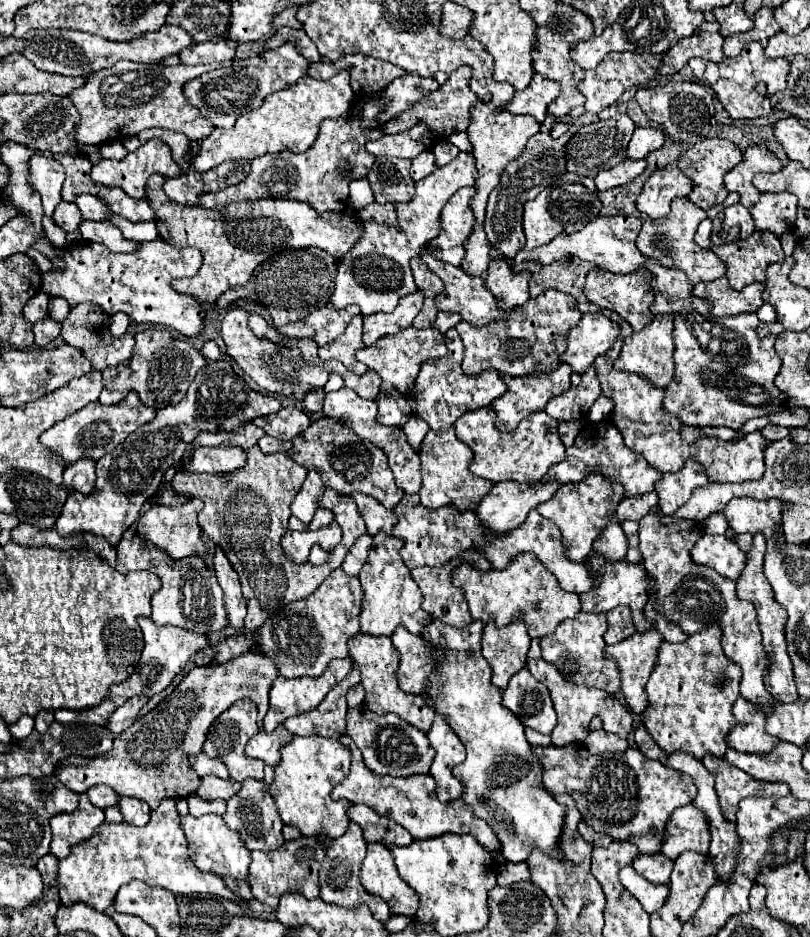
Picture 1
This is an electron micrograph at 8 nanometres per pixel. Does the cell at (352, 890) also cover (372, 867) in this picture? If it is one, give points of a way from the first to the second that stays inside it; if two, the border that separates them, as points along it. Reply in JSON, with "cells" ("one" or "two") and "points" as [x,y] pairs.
{"cells":"two","points":[[368,843],[366,856],[360,869],[360,881],[363,888],[369,894],[374,894],[385,900],[389,905],[392,915]]}

